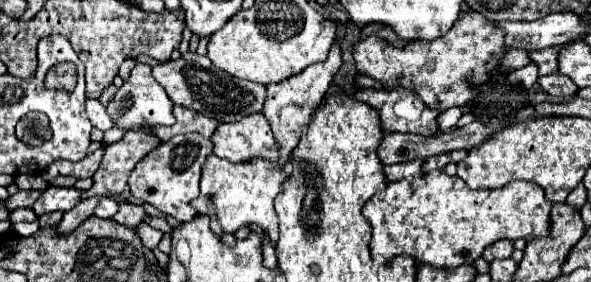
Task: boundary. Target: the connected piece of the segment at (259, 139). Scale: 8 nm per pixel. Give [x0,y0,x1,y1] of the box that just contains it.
[210,114,278,164]

